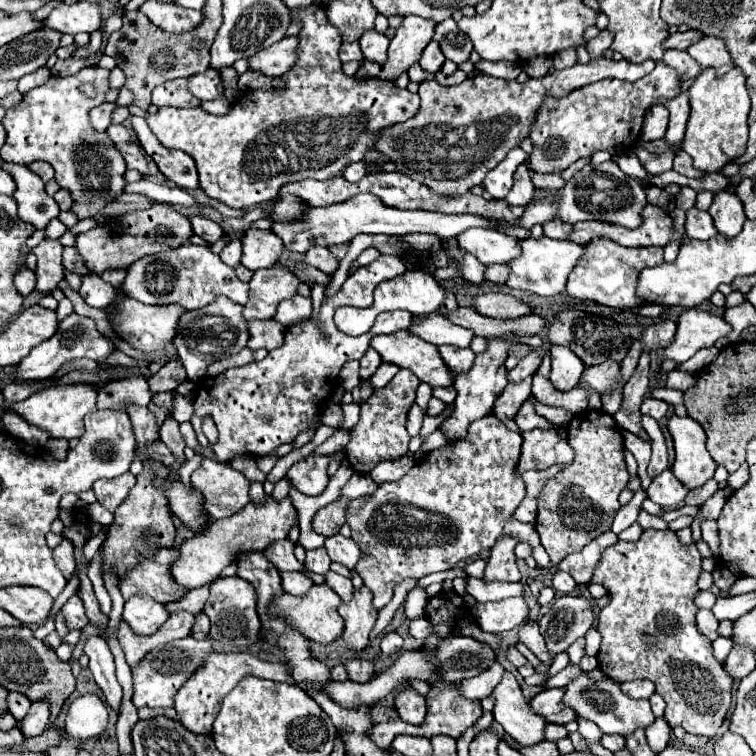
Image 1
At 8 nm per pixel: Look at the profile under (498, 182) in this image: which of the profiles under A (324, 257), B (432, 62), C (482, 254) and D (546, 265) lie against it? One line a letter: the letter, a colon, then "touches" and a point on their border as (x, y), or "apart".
A: apart
B: apart
C: apart
D: apart

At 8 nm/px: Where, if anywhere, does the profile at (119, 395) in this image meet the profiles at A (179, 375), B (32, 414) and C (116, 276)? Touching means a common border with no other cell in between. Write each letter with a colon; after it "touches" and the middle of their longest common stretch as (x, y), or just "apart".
A: touches (149, 387)
B: touches (96, 399)
C: apart

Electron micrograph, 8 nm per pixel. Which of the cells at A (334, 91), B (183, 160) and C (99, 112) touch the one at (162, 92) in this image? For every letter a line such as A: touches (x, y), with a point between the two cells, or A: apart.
A: touches (179, 108)
B: apart
C: apart

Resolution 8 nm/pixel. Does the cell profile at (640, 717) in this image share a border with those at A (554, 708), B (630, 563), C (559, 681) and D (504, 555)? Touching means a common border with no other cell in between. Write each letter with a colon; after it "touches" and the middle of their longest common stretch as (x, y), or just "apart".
A: touches (567, 704)
B: touches (613, 680)
C: touches (573, 678)
D: apart

